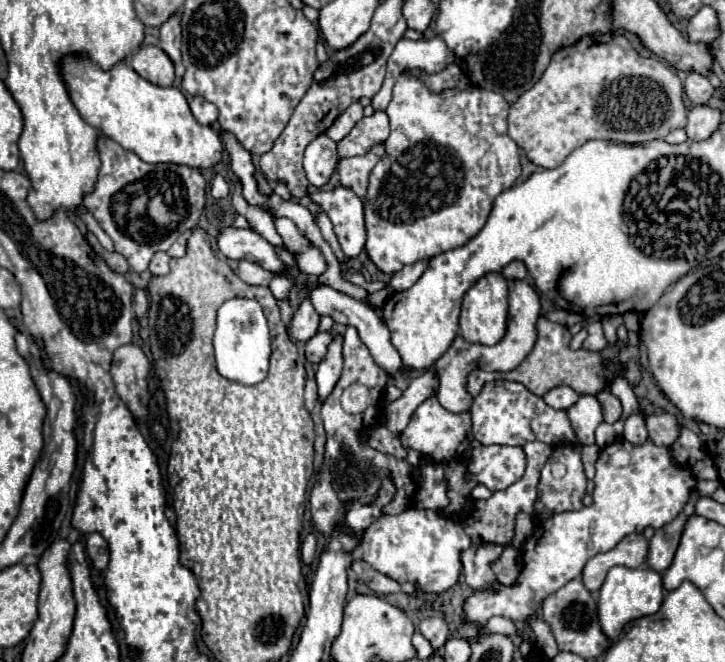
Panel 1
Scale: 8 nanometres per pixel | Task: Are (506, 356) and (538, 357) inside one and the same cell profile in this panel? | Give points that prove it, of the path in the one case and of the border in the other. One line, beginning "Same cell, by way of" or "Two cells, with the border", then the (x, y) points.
Two cells, with the border (473, 398), (467, 390), (469, 374), (474, 369), (483, 369), (489, 372), (508, 372), (520, 365), (536, 344), (536, 325), (542, 315)

